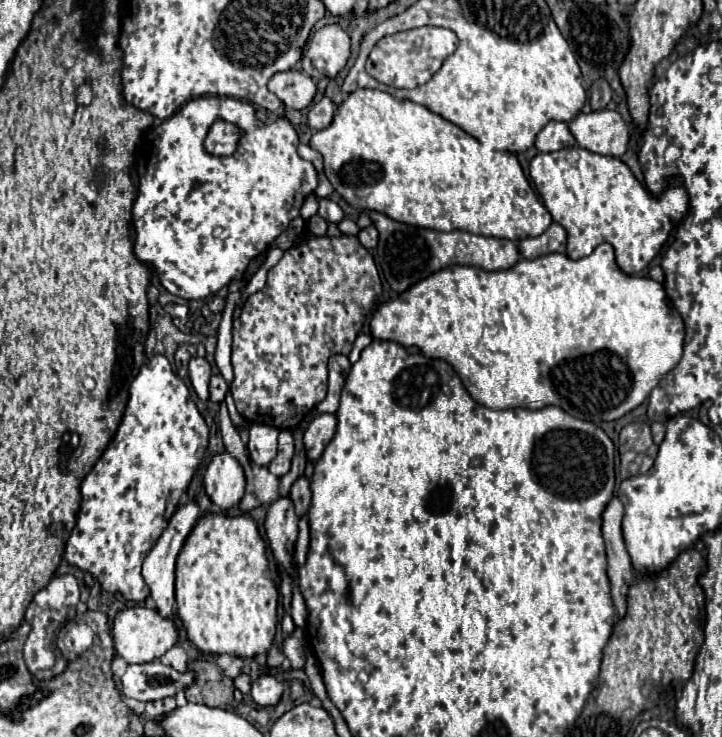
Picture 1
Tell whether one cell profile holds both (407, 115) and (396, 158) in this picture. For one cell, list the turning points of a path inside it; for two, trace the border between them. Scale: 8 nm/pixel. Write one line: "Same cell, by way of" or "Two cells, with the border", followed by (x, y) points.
Same cell, by way of (403, 137)

